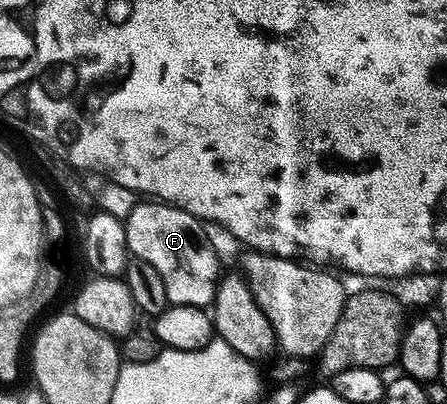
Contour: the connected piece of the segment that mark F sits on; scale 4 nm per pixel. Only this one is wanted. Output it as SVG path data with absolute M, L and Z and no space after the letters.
M140 200L134 212L123 219L123 223L129 255L133 259L146 260L146 264L151 264L158 276L162 276L162 284L166 284L166 296L171 305L211 307L222 269L216 259L215 248L204 235L205 227L199 218L166 202Z

